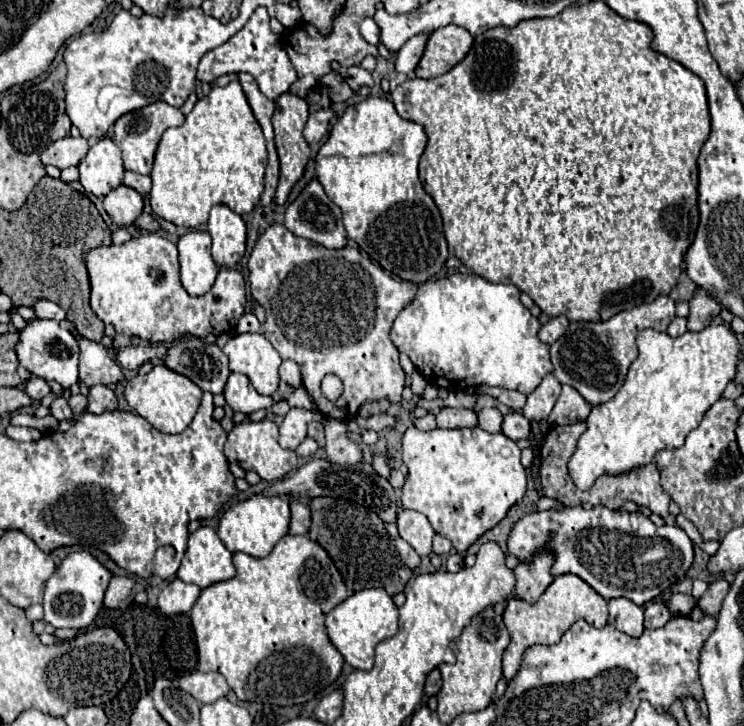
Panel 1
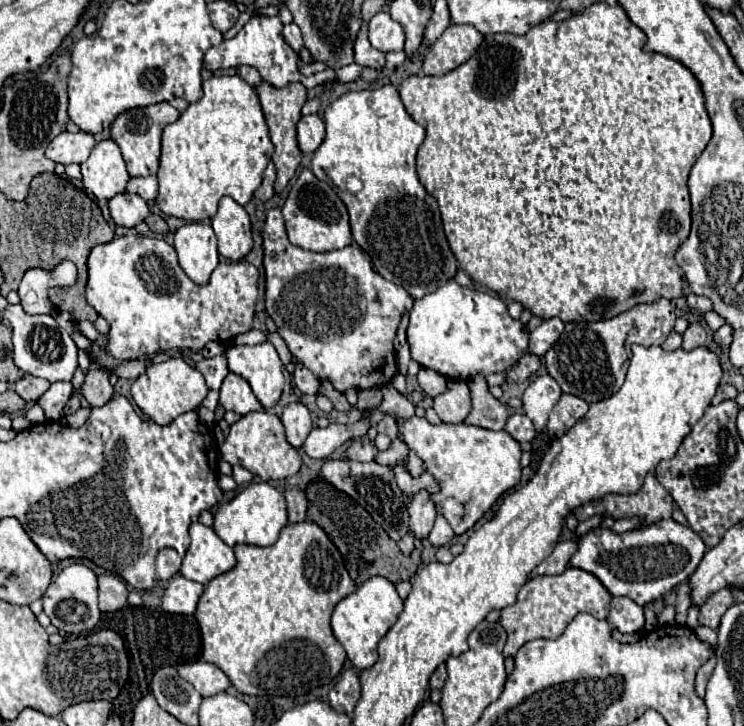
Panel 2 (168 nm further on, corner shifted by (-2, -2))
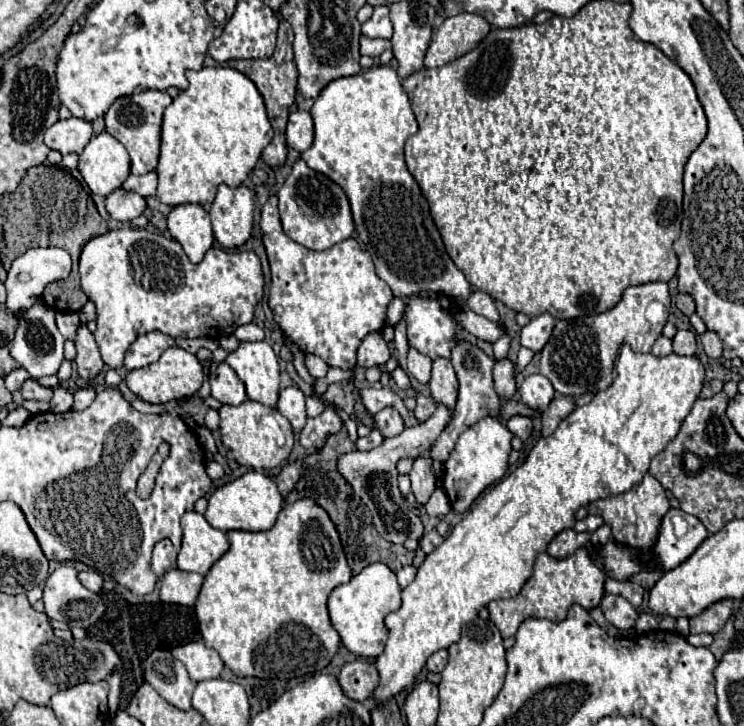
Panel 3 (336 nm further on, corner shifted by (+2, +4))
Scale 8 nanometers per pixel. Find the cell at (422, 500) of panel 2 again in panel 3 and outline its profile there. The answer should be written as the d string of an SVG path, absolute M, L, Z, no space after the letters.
M415 458L413 470L409 472L411 478L411 492L415 494L419 504L425 504L435 490L435 472L431 468L431 460Z

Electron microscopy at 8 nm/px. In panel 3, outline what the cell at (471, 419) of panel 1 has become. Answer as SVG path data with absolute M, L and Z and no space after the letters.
M439 358L433 362L433 374L429 386L431 386L431 396L437 404L455 408L459 384L455 378L455 370L447 358Z

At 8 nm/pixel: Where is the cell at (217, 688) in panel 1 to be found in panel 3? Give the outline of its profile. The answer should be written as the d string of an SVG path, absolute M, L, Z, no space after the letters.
M189 642L185 646L173 648L173 656L185 664L193 682L219 678L219 674L223 670L223 662L221 662L219 654L215 650L203 646L203 642Z

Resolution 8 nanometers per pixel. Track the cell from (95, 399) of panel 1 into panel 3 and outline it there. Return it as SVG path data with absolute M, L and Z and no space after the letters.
M85 324L79 326L77 330L77 340L75 340L75 348L77 348L77 372L83 380L95 380L97 374L103 370L103 360L97 348L97 342L93 338L93 334L87 330Z

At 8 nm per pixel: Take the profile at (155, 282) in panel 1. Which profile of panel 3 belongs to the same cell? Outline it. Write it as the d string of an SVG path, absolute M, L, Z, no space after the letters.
M123 228L91 238L79 260L81 290L97 306L97 332L95 340L101 350L101 358L111 368L123 366L123 356L137 336L147 332L163 332L171 338L199 338L211 336L215 340L227 336L233 326L243 326L253 320L253 310L263 296L263 272L255 252L225 252L223 248L211 248L203 262L193 266L179 242L165 238L163 234Z

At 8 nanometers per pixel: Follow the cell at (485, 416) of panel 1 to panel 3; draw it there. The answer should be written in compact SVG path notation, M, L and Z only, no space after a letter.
M461 342L451 352L451 364L453 364L455 374L457 374L457 380L459 380L459 400L457 400L457 406L453 410L451 422L447 424L447 428L441 432L441 436L437 438L435 446L431 448L431 456L435 460L441 460L441 462L449 456L449 452L455 446L455 440L459 438L459 434L465 428L469 428L471 424L479 422L485 416L493 416L495 420L499 420L499 408L501 408L499 396L497 396L497 392L493 388L493 366L495 366L495 358L487 356L483 352L483 348L477 346L475 342Z

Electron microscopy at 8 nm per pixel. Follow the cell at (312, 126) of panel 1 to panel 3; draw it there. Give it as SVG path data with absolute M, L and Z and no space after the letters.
M295 110L289 114L287 144L299 152L305 152L313 144L313 116L307 110Z

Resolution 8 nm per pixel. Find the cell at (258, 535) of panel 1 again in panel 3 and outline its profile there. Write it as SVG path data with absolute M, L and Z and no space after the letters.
M247 472L241 478L217 488L211 494L209 506L205 510L205 520L221 532L229 532L229 530L265 532L275 524L281 508L283 508L283 498L277 490L277 484L265 474Z

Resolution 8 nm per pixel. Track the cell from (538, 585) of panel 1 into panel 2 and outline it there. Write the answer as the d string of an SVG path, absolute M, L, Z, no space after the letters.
M573 540L559 542L555 546L555 550L531 572L531 578L533 576L541 576L541 574L549 574L549 576L561 574L567 568L567 564L569 564L569 560L571 560L571 556L575 552L577 552L577 542L573 542Z

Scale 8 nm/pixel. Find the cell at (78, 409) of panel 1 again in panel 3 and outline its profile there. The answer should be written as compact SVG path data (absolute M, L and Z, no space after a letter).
M59 386L59 388L55 390L55 394L53 394L53 398L51 398L49 404L51 404L51 408L53 408L55 412L69 412L71 406L73 406L73 394Z

